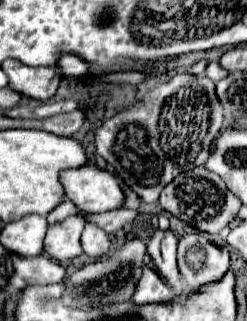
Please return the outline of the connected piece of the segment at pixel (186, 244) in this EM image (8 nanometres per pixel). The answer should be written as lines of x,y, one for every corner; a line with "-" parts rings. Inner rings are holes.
188,234
178,242
178,270
180,270
184,284
192,292
196,292
202,286
208,286
208,284
224,278
224,274
230,270
230,256
228,256
226,248
212,244
206,238
206,234

